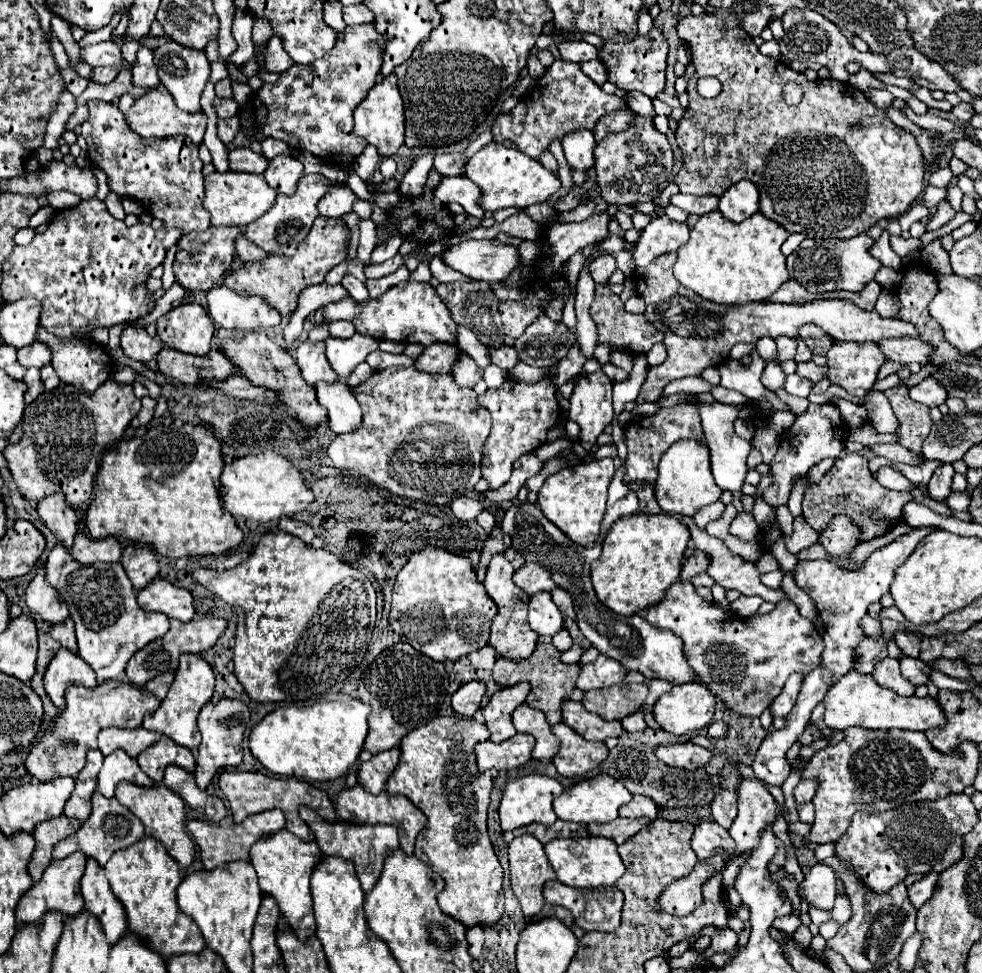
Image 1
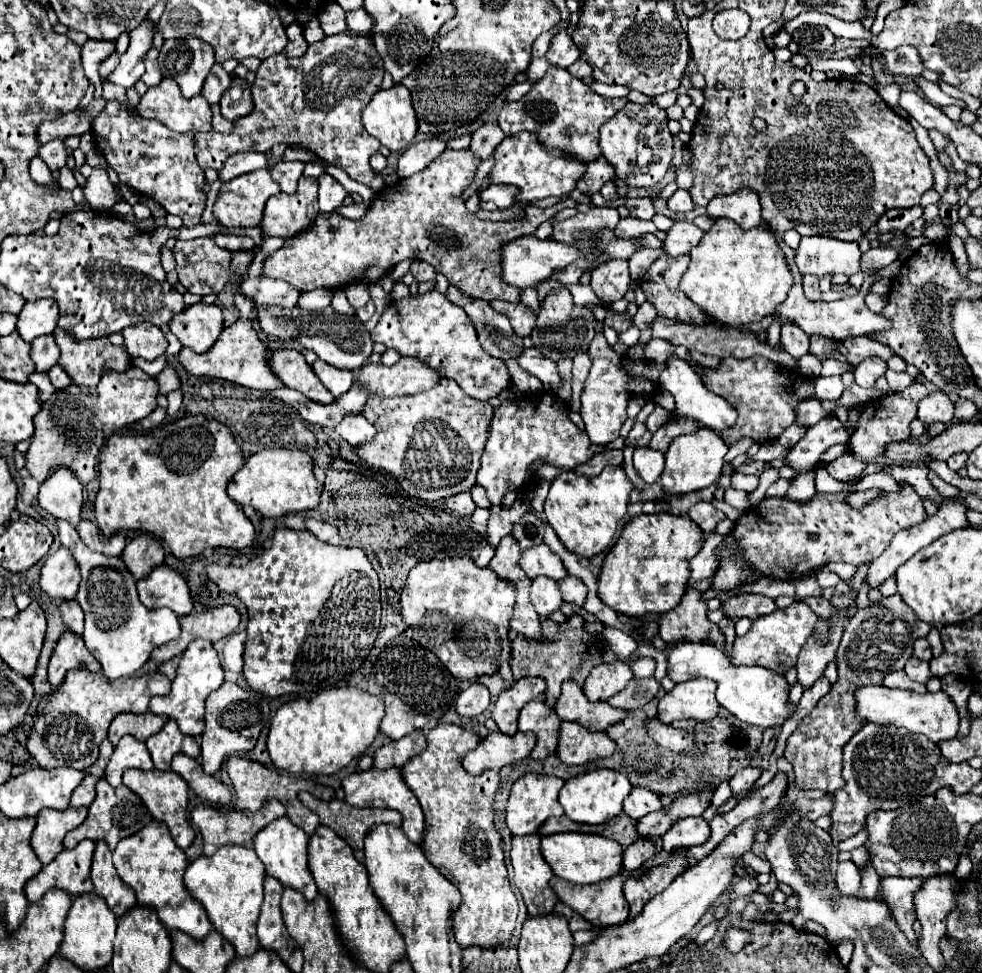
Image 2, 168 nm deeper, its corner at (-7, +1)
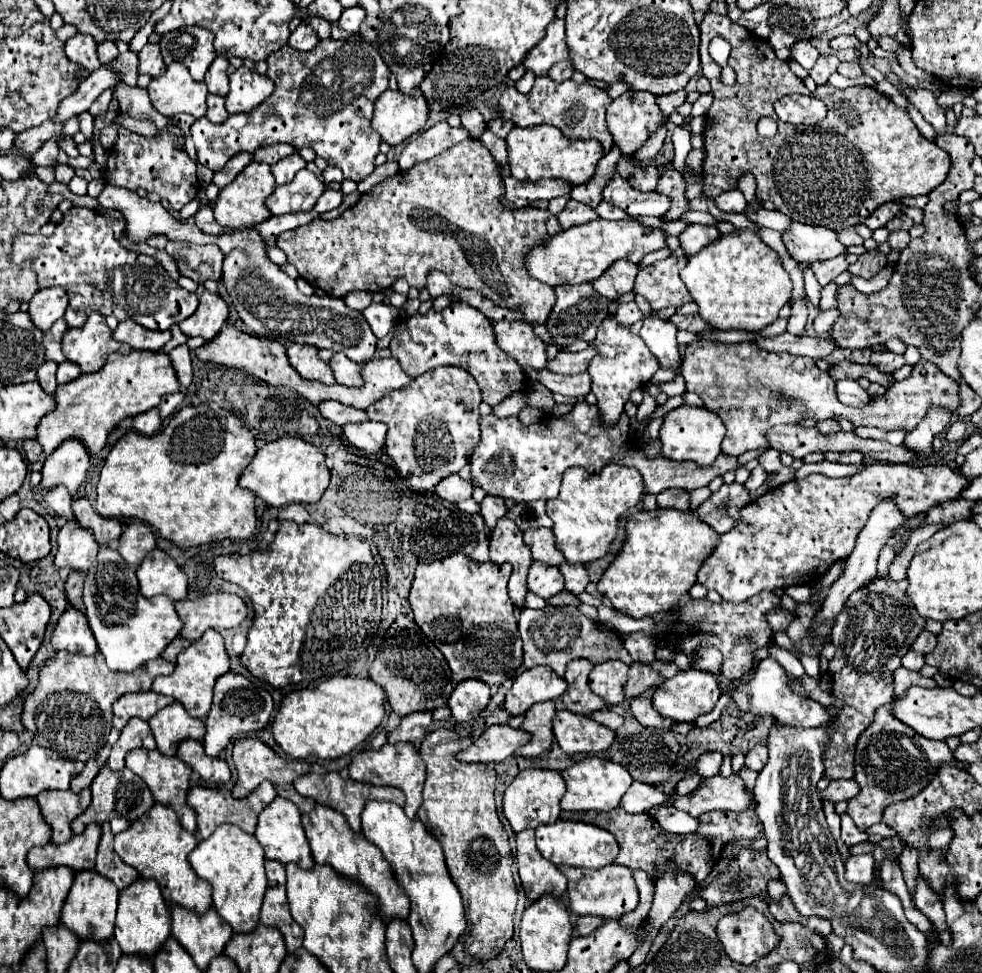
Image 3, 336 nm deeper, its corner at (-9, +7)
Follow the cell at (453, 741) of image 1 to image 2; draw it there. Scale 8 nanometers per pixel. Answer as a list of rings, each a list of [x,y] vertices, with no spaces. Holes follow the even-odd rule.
[[[436,723],[436,726],[426,735],[428,747],[418,755],[412,757],[404,767],[402,767],[402,779],[408,785],[408,789],[418,797],[422,811],[426,815],[426,833],[422,841],[422,849],[426,859],[440,869],[448,881],[452,881],[458,891],[462,893],[462,903],[458,911],[454,913],[454,935],[456,941],[462,947],[470,945],[480,945],[480,947],[492,947],[498,943],[504,943],[516,925],[516,915],[518,915],[518,901],[516,895],[510,889],[506,865],[504,865],[504,849],[502,849],[502,839],[498,831],[494,829],[494,795],[500,783],[498,773],[482,773],[482,775],[470,775],[462,767],[462,757],[470,751],[476,749],[478,743],[482,741],[480,733],[474,729],[464,729],[454,723]]]

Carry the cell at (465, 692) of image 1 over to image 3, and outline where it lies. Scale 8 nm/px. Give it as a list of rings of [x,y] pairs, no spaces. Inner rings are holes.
[[[466,679],[460,681],[452,695],[448,697],[448,707],[456,721],[472,721],[486,709],[488,701],[490,701],[488,685],[482,685],[482,681]]]

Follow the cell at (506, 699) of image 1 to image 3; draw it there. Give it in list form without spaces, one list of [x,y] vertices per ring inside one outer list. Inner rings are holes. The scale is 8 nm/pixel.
[[[532,667],[532,669],[526,669],[522,675],[518,675],[514,679],[514,685],[508,691],[508,695],[506,695],[506,711],[510,711],[512,715],[522,715],[534,703],[542,703],[542,701],[548,701],[548,699],[552,699],[552,701],[560,699],[566,693],[566,689],[568,689],[568,683],[562,677],[558,677],[550,667]]]

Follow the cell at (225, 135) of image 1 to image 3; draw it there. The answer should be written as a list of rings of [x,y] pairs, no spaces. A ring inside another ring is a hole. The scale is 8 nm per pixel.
[[[208,95],[206,99],[206,119],[210,119],[212,123],[222,123],[228,117],[228,111],[224,109],[224,99],[218,95]]]

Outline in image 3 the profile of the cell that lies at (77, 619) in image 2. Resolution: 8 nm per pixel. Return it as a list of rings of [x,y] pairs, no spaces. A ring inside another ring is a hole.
[[[70,571],[68,579],[66,579],[66,595],[72,607],[84,611],[84,601],[82,601],[82,587],[84,587],[84,579],[86,573],[84,571]]]

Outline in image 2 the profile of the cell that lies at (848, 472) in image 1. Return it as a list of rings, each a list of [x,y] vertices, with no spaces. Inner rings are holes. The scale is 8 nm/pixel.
[[[838,457],[836,461],[828,463],[826,465],[826,471],[834,477],[834,479],[840,479],[844,483],[850,483],[854,477],[862,475],[864,469],[866,469],[866,461],[860,461],[856,457]]]

